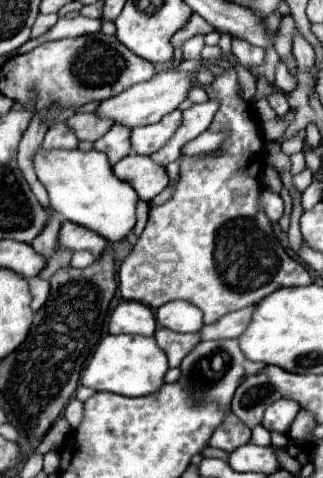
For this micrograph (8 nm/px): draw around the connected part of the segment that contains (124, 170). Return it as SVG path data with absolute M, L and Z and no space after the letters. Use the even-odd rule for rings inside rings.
M129 154L127 158L123 158L113 166L113 172L123 182L129 182L139 194L139 198L145 202L155 198L169 184L167 170L155 164L149 156Z

